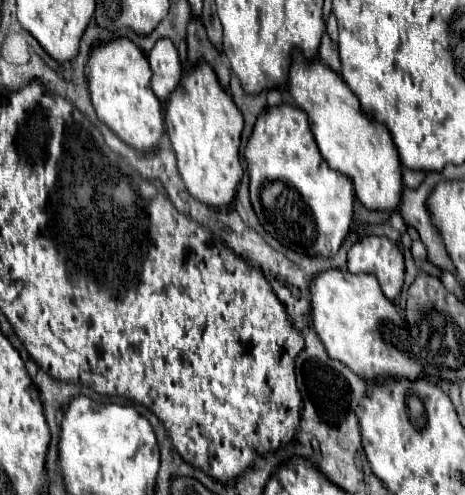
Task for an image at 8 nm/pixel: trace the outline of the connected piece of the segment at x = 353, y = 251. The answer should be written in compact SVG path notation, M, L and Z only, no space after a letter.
M364 236L348 250L348 270L352 274L376 274L388 300L396 300L404 284L404 256L400 248L384 236Z

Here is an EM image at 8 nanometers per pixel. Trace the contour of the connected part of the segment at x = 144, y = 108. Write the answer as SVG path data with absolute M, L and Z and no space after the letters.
M118 38L92 48L88 58L88 88L98 120L110 126L122 142L136 150L150 152L158 146L164 134L162 106L150 90L152 70L144 52L128 38Z

